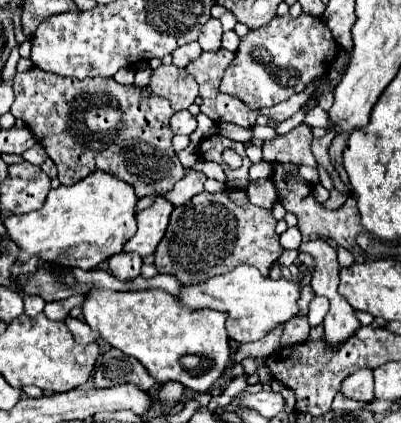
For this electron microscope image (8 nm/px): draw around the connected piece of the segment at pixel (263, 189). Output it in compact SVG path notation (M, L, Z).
M257 179L257 181L251 181L249 187L247 187L247 195L249 195L249 201L257 207L263 207L263 209L271 209L275 203L277 203L277 193L275 193L275 185L271 179Z

